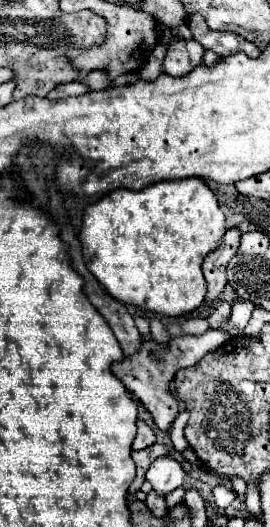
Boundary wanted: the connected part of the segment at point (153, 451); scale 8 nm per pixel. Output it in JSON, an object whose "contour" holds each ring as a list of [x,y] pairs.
{"contour":[[[155,443],[155,445],[145,447],[145,449],[141,449],[141,451],[133,451],[131,457],[133,457],[135,465],[137,465],[137,477],[135,477],[135,481],[131,483],[131,487],[129,487],[129,491],[127,491],[129,497],[133,497],[133,495],[141,489],[141,485],[143,485],[143,481],[145,481],[145,473],[147,473],[147,469],[151,467],[153,461],[155,461],[157,457],[161,457],[161,455],[173,455],[173,453],[175,453],[173,447],[161,445],[161,443]]]}

